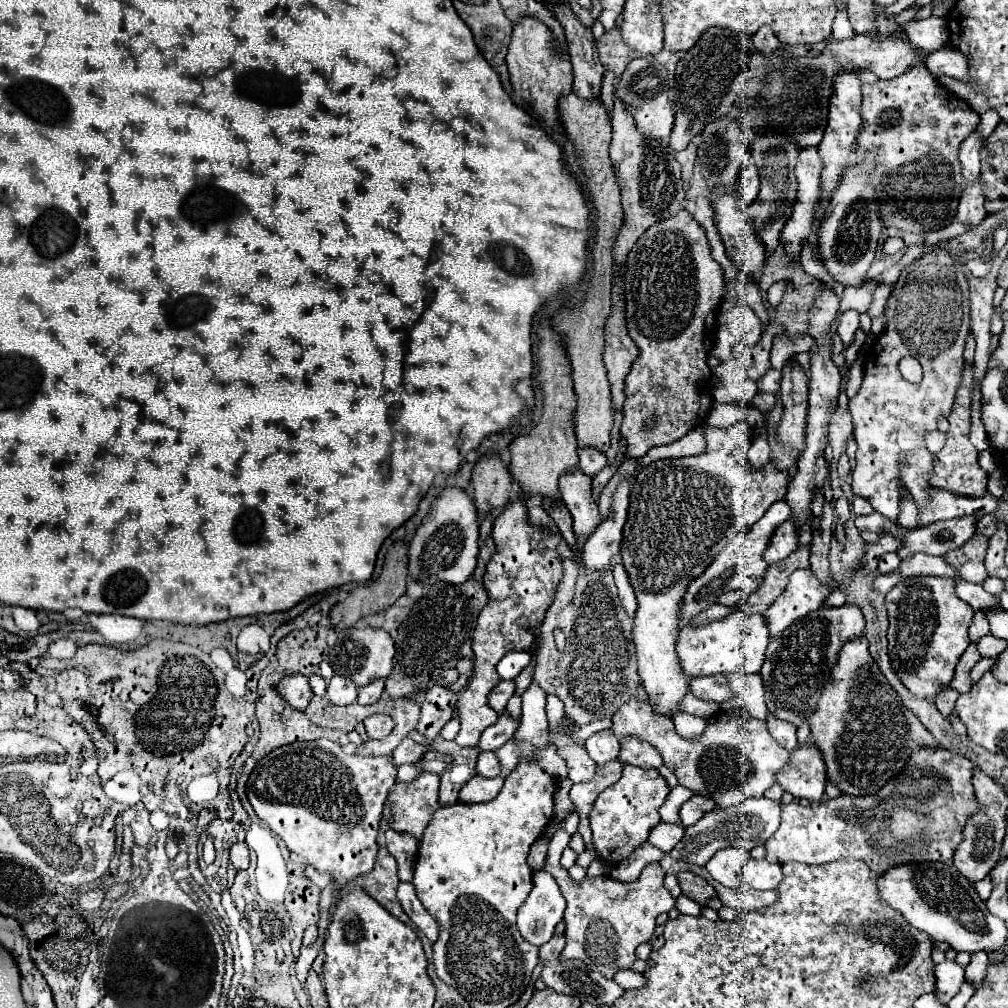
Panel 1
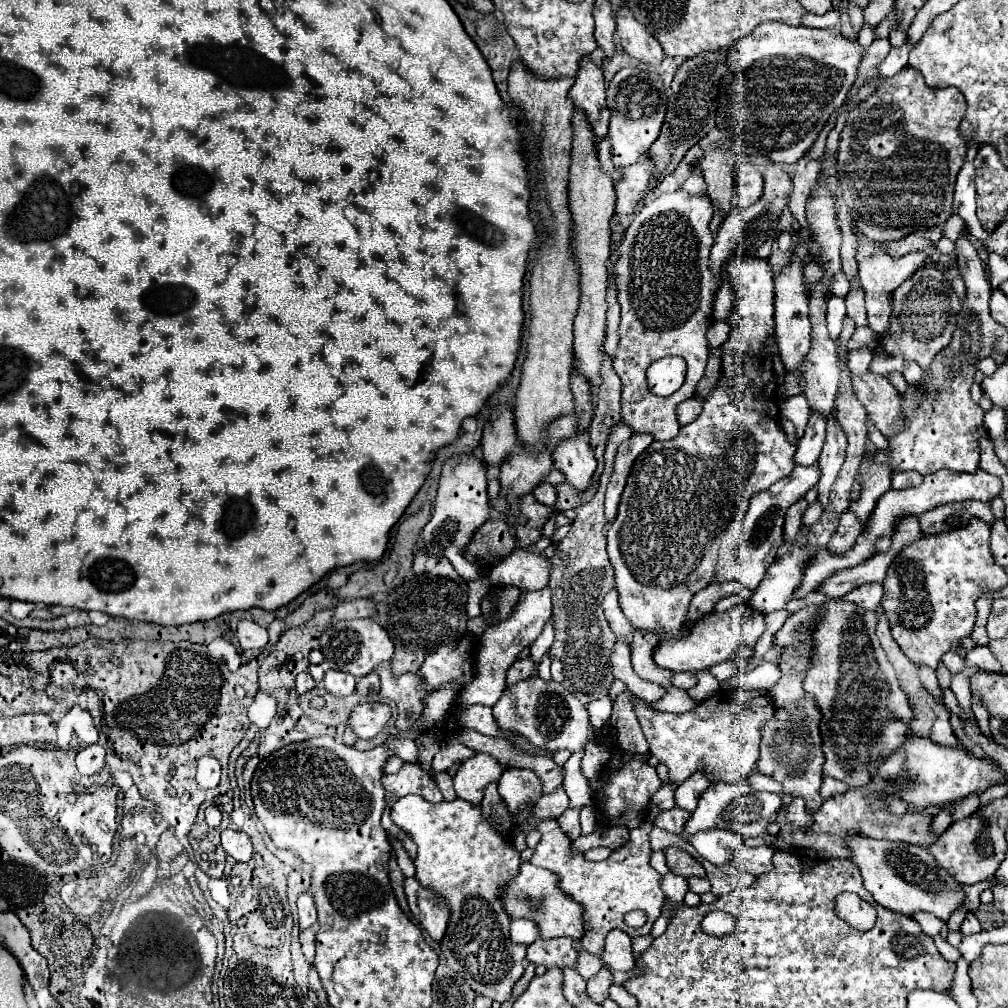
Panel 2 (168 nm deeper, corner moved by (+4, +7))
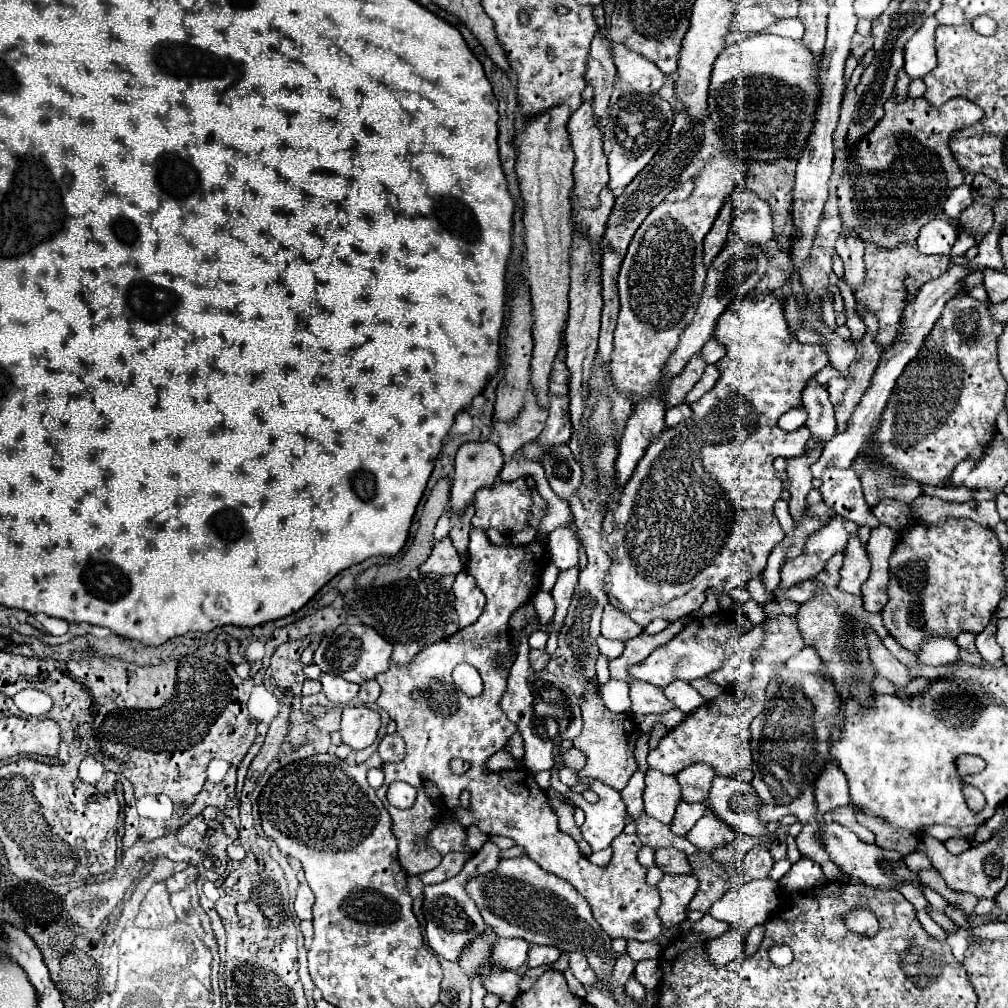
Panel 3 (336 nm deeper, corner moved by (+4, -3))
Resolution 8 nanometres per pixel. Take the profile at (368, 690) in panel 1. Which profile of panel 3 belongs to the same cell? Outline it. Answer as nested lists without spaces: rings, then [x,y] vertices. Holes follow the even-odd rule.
[[[368,680],[360,684],[360,692],[358,692],[358,702],[360,704],[368,704],[372,706],[380,696],[380,686],[376,680]]]

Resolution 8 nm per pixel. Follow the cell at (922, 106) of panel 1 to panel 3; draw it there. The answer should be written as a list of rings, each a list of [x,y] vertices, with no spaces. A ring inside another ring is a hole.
[[[890,98],[884,104],[884,110],[886,110],[884,118],[856,146],[856,152],[852,152],[846,158],[846,172],[842,184],[838,186],[838,206],[846,230],[848,228],[856,230],[860,240],[872,240],[884,248],[892,248],[902,240],[916,240],[918,230],[942,214],[942,204],[948,198],[950,190],[964,184],[964,174],[960,172],[960,166],[956,164],[950,152],[948,140],[950,134],[960,126],[970,126],[976,120],[980,120],[984,116],[984,110],[980,110],[980,106],[968,102],[966,98],[952,98],[940,108],[930,106],[924,98],[908,98],[906,102],[900,104],[894,102],[894,98]],[[864,182],[870,184],[872,190],[866,190]],[[896,194],[902,196],[908,194],[908,196],[898,198]]]

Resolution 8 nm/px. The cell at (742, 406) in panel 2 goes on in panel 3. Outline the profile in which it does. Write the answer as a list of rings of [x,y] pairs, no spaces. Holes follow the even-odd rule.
[[[774,294],[750,296],[744,302],[730,304],[728,310],[718,318],[714,338],[726,346],[726,354],[716,362],[716,368],[720,372],[720,378],[718,378],[716,386],[710,392],[706,392],[698,402],[690,404],[692,416],[688,420],[684,420],[684,422],[680,422],[680,424],[676,424],[672,428],[666,428],[660,434],[660,438],[654,438],[650,442],[648,450],[644,452],[644,458],[640,458],[632,478],[626,482],[626,486],[622,490],[622,496],[618,500],[618,506],[614,510],[614,530],[612,530],[612,534],[608,534],[608,544],[612,548],[612,552],[610,552],[612,566],[610,566],[608,576],[606,576],[606,594],[608,594],[610,604],[614,604],[624,614],[628,614],[640,626],[648,626],[654,618],[666,618],[670,622],[676,622],[678,618],[684,618],[684,616],[692,614],[694,610],[698,610],[704,604],[708,590],[730,592],[730,590],[734,590],[738,586],[748,584],[750,578],[756,578],[756,576],[760,576],[764,572],[770,552],[784,538],[784,530],[782,530],[780,522],[774,516],[774,502],[782,494],[782,480],[776,476],[774,460],[780,458],[780,456],[782,458],[792,458],[792,456],[802,454],[804,448],[806,448],[806,442],[810,438],[806,426],[802,426],[802,428],[798,428],[794,432],[780,430],[778,428],[778,418],[782,414],[786,414],[790,408],[804,408],[804,404],[800,402],[800,394],[802,394],[802,390],[804,390],[804,386],[808,382],[808,376],[814,376],[818,370],[822,370],[828,364],[828,354],[826,354],[826,350],[822,346],[802,346],[800,342],[796,342],[788,334],[788,324],[784,322],[784,310],[780,310],[778,298]]]

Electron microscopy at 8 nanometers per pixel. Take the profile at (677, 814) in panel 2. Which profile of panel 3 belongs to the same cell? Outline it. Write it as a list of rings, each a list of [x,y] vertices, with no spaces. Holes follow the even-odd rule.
[[[681,799],[677,805],[674,822],[670,824],[670,830],[674,834],[686,836],[688,830],[694,826],[694,822],[706,812],[706,806],[700,802],[684,802]]]

